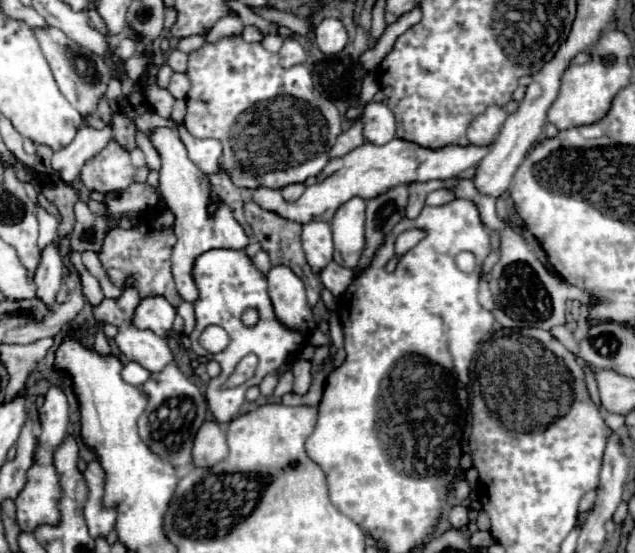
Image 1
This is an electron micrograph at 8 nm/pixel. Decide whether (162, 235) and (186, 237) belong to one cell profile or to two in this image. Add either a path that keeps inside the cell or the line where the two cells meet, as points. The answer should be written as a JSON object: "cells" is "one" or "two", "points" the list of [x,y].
{"cells":"two","points":[[166,207],[174,216],[172,229],[176,236],[176,244],[171,256],[172,275],[177,292],[181,295],[182,299]]}

